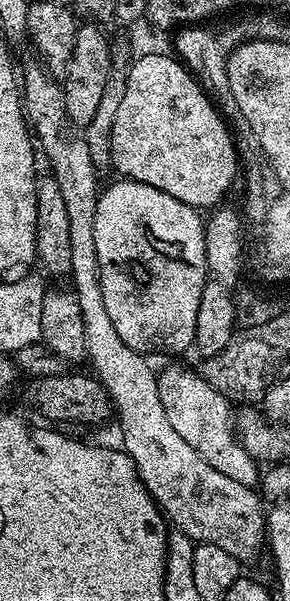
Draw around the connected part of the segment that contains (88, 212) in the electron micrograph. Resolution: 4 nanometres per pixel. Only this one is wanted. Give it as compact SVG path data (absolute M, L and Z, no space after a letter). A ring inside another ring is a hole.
M35 63L21 71L23 113L42 154L43 151L47 154L55 170L52 171L53 178L61 185L61 197L65 197L65 209L69 213L69 279L75 282L73 290L79 297L81 317L85 321L87 359L95 378L109 393L117 419L119 415L119 427L123 430L122 450L134 461L135 468L139 470L139 479L155 498L159 510L174 530L185 533L196 544L218 545L239 564L247 565L265 547L265 503L263 507L259 500L260 492L254 486L246 487L225 477L220 470L213 469L173 429L161 403L156 368L151 368L140 352L125 345L117 329L113 329L113 320L105 309L105 297L101 297L97 241L93 241L93 217L97 217L101 190L99 175L95 172L98 171L97 164L93 157L89 157L89 145L65 113L65 97L60 80L53 78L46 67Z

